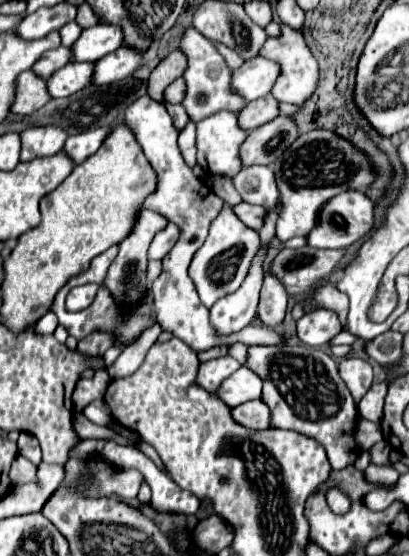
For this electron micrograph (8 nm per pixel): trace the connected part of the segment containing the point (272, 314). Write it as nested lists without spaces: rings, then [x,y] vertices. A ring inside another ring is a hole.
[[[266,274],[264,286],[260,292],[260,306],[258,306],[258,316],[264,326],[274,328],[282,324],[284,316],[288,310],[288,294],[284,286],[274,278],[272,274]]]

